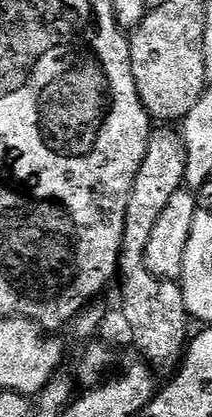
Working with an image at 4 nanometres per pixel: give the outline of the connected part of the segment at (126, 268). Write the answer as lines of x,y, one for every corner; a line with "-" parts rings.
156,125
153,126
150,137
146,141
146,157
142,157
142,166
138,168
138,177
134,177
134,189
130,189
130,201
126,205
126,229
122,229
122,249
120,250
120,266
118,268
119,278
124,278
124,284
120,287
120,299
124,302
124,323
128,326
128,331
132,334
132,343
140,350
139,358
143,362
147,363
149,367
153,369
159,369
159,367
172,367
175,368
177,364
183,360
185,350
190,342
190,330
188,331
188,323
190,324
190,316
186,309
186,301
184,300
184,294
180,288
180,283
175,279
163,279
158,277
154,273
150,273
150,269
146,265
146,245
150,241
152,230
155,228
158,221
158,216
164,210
164,207
174,197
174,193
178,193
185,186
186,177
186,161
187,161
187,149
186,141
183,139
181,132
172,125

